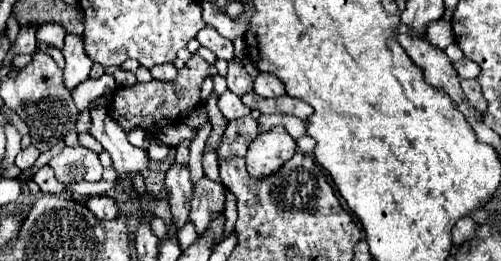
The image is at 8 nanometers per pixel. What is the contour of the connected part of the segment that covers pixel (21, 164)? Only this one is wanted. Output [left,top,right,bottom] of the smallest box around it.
[16,146,40,172]

